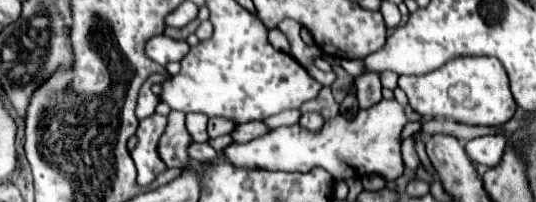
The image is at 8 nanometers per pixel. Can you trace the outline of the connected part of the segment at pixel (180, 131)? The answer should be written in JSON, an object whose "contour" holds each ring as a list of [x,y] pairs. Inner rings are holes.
{"contour":[[[171,111],[167,119],[169,119],[169,127],[165,129],[165,135],[161,137],[161,159],[167,167],[187,169],[189,165],[187,149],[193,143],[193,137],[189,135],[185,127],[185,113]]]}

